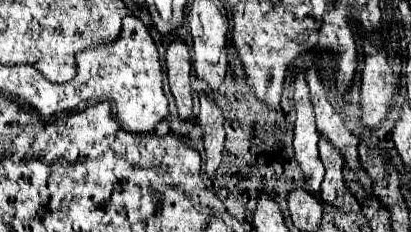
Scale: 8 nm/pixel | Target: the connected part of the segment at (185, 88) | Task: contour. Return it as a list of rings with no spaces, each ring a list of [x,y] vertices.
[[[175,40],[167,46],[167,80],[171,86],[171,92],[177,102],[177,112],[183,122],[189,122],[193,118],[191,110],[191,56],[187,46],[181,40]]]

